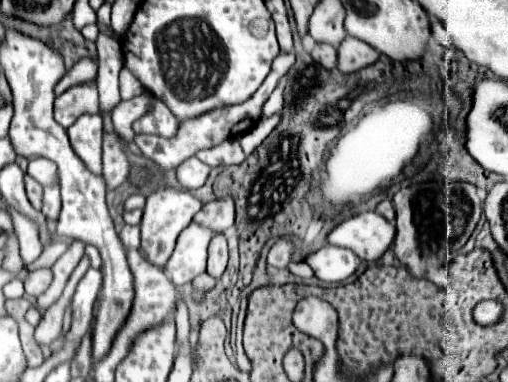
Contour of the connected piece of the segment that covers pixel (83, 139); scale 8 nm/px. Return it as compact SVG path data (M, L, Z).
M85 114L67 128L73 152L83 160L83 164L93 172L101 174L101 154L103 143L103 120L99 114Z

